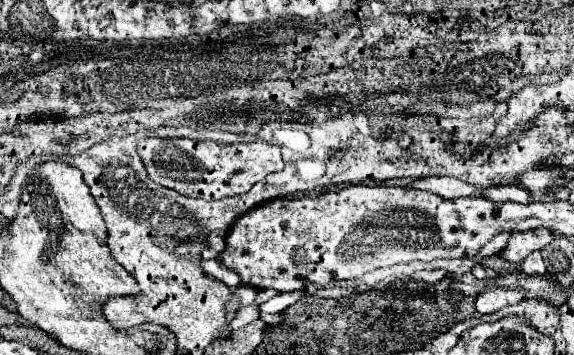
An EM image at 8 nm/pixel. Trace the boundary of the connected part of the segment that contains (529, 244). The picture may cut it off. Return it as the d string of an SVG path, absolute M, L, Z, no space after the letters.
M537 228L537 230L529 230L529 232L513 232L509 238L507 248L501 252L503 258L507 258L509 262L523 262L531 252L541 250L543 246L547 246L553 240L553 232L545 230L545 228Z

